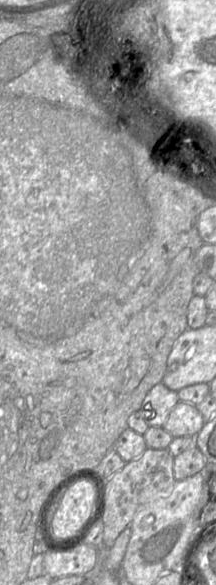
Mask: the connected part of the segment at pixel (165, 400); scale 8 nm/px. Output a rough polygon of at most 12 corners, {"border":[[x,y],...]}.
{"border":[[156,384],[143,400],[149,427],[163,427],[178,394]]}

